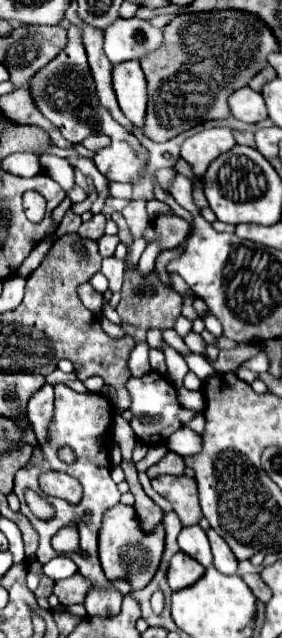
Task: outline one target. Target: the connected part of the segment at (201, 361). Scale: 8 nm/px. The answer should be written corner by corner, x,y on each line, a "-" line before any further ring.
188,354
188,356
186,356
186,364
188,364
188,368
190,368
202,382
206,382
210,376
216,374
216,370
212,368
212,364
210,364
204,356
200,356
200,354

